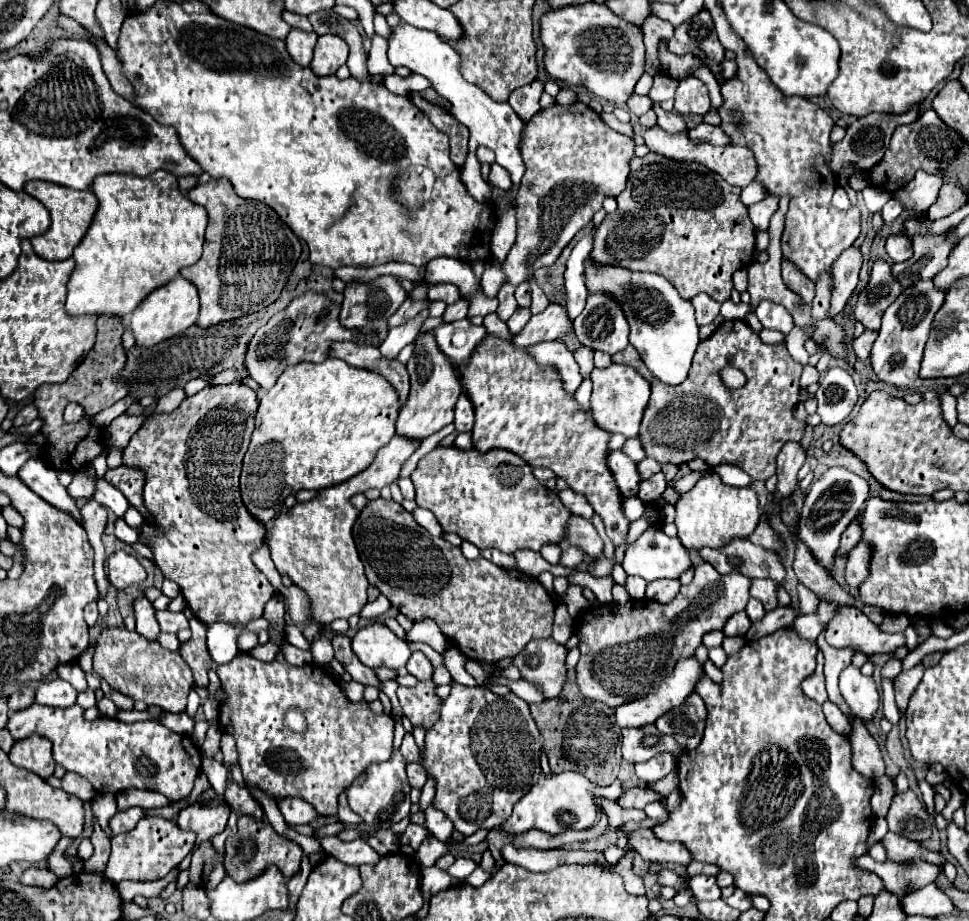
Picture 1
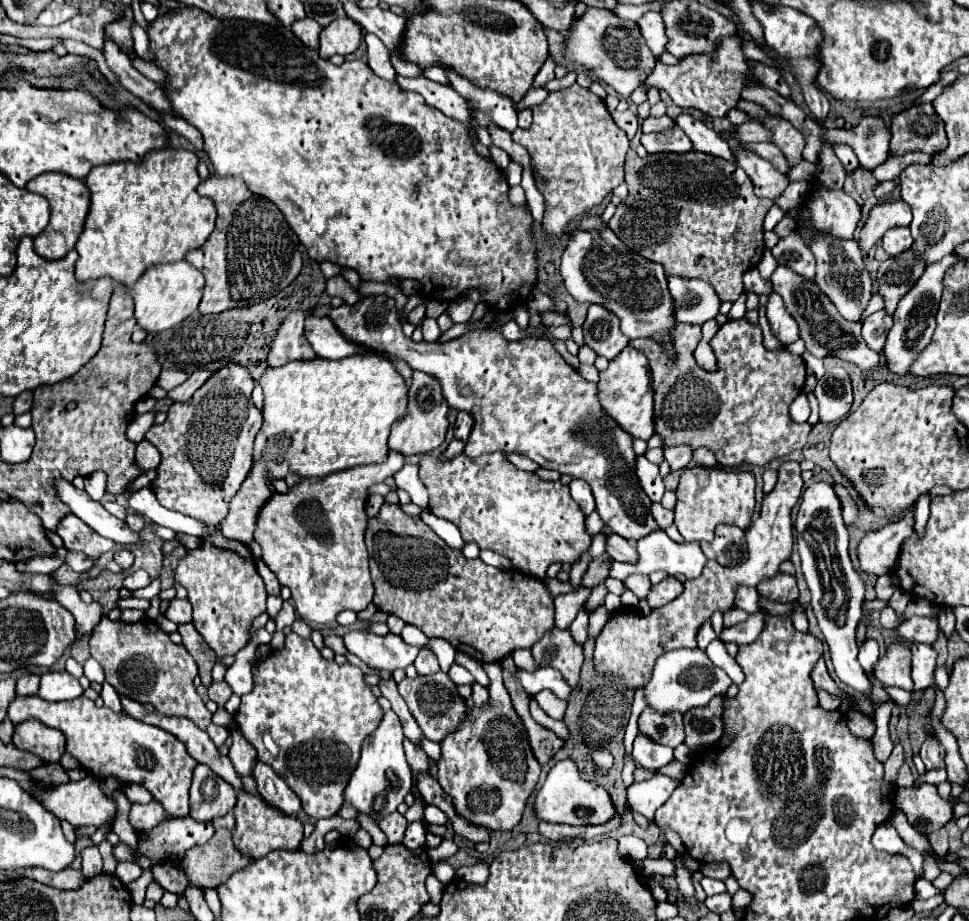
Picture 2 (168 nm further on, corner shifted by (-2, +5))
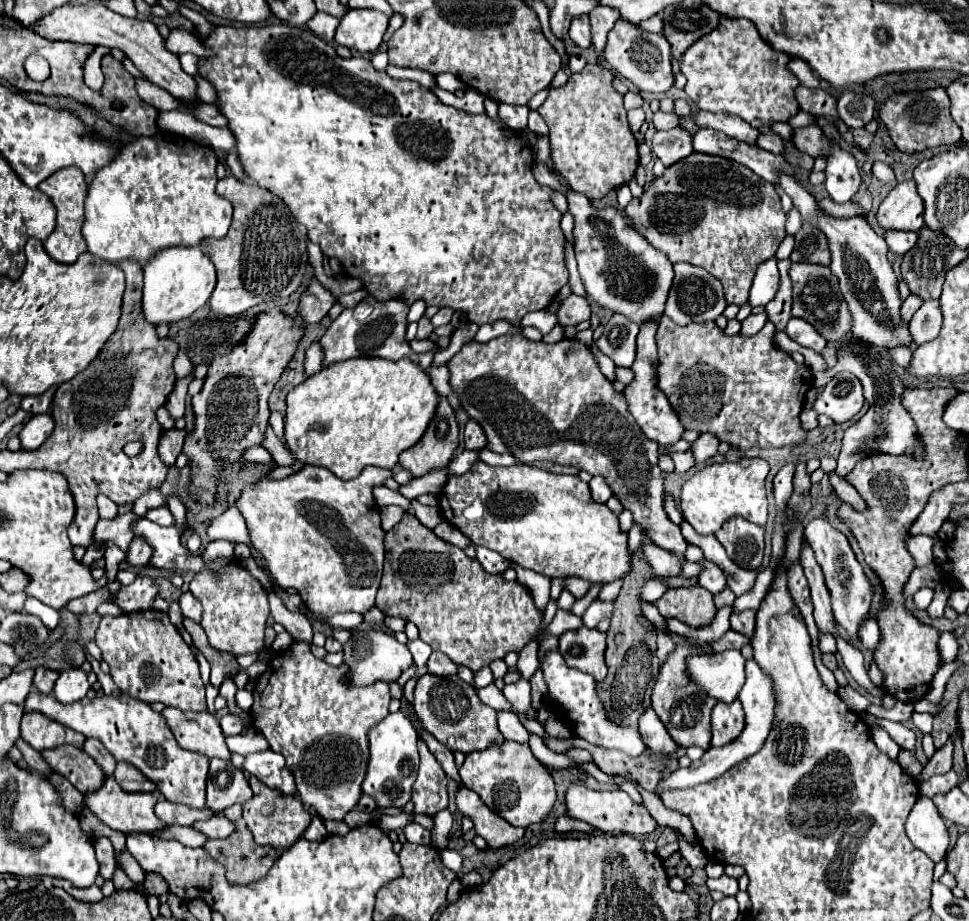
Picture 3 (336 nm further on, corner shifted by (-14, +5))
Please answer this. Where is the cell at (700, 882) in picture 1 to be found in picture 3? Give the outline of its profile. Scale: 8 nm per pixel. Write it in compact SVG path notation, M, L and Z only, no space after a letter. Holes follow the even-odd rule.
M723 875L719 879L707 879L707 887L709 889L717 889L717 891L721 891L725 895L735 895L739 891L737 881L731 879L731 877L727 877L727 875Z

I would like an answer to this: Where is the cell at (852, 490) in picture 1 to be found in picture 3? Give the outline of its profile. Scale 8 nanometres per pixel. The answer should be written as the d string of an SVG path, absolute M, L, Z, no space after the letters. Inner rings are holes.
M827 517L813 519L805 527L805 535L807 535L807 541L809 541L815 557L817 557L817 563L821 565L821 569L825 573L825 581L831 591L831 607L833 607L835 621L849 633L851 639L855 639L857 631L859 631L859 623L865 619L865 615L869 615L873 587L867 581L863 567L857 563L847 537L843 533L839 533L837 529L833 529L831 523L827 521Z

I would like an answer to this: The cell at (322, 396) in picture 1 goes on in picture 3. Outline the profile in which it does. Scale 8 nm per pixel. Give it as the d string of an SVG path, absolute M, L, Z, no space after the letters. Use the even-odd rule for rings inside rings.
M373 357L339 361L323 367L317 375L305 379L287 395L285 439L291 453L301 463L325 467L339 479L353 479L367 465L391 469L397 463L399 453L413 447L423 437L431 417L437 411L437 403L439 395L431 385L429 373L415 365L409 357L399 361Z

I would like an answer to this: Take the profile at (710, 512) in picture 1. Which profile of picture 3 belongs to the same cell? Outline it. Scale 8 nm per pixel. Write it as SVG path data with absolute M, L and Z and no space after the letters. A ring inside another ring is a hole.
M741 459L737 463L715 463L697 471L681 489L681 513L699 535L711 535L735 515L751 519L751 523L765 525L767 495L765 477L769 465L765 459Z

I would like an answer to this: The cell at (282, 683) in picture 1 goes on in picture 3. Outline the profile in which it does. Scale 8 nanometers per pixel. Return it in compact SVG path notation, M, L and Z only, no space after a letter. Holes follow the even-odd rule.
M293 643L287 651L277 653L269 661L269 669L257 679L253 689L255 703L251 707L251 719L269 741L269 747L285 757L287 767L295 777L301 801L315 809L321 819L341 821L361 797L361 783L369 763L367 731L389 713L389 685L373 683L371 687L345 687L341 677L347 667L327 665L325 661L313 657L309 647L309 643Z

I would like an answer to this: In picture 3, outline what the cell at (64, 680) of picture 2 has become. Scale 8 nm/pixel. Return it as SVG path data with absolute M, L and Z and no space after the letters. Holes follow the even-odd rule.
M79 667L61 671L61 675L53 687L53 695L63 703L73 703L73 701L83 699L87 695L87 691L89 691L87 673Z

